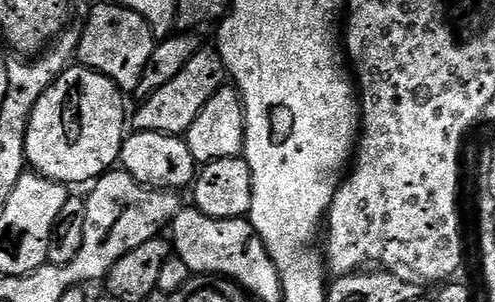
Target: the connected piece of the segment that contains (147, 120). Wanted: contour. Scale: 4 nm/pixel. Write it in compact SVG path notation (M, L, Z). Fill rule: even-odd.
M200 48L193 60L189 60L189 64L185 64L185 68L181 68L181 72L177 72L177 76L169 80L169 84L165 84L165 88L157 88L157 92L138 103L140 106L136 108L135 115L132 118L130 115L129 118L130 129L135 132L186 135L193 120L197 120L201 108L205 108L207 101L218 90L224 89L223 78L225 79L225 71L218 49Z

